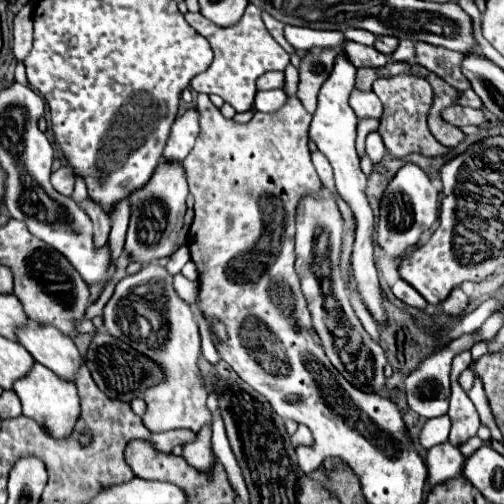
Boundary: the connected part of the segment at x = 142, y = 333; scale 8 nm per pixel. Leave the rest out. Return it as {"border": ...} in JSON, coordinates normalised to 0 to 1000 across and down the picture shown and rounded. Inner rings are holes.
{"border":[[[300,520],[284,528],[272,544],[248,548],[228,567],[228,583],[212,599],[204,631],[208,651],[220,667],[252,675],[252,683],[319,722],[319,730],[327,734],[331,754],[308,770],[296,770],[284,786],[284,794],[292,798],[284,841],[292,841],[300,857],[331,857],[347,849],[375,849],[395,857],[403,841],[419,837],[419,817],[407,806],[411,774],[391,734],[391,710],[399,702],[395,651],[379,619],[379,607],[367,595],[359,595],[347,579],[343,544],[335,544],[327,528]],[[304,615],[312,615],[319,631],[284,635],[284,627],[300,627]]]}

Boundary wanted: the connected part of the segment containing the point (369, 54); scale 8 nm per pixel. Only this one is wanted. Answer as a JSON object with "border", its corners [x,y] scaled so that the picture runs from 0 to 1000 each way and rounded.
{"border":[[[688,83],[677,91],[677,99],[688,107],[688,115],[708,131],[732,131],[732,135],[760,135],[760,127],[768,127],[768,111],[756,107],[752,99],[736,95],[736,91],[720,91],[720,87],[704,87],[704,83]]]}

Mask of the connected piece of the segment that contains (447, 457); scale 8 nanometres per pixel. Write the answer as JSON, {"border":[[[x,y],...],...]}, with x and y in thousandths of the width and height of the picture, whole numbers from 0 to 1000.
{"border":[[[891,877],[851,889],[851,929],[859,933],[859,944],[851,944],[851,974],[879,952],[915,944],[919,921],[923,921],[923,905],[911,897],[911,889],[895,885]]]}

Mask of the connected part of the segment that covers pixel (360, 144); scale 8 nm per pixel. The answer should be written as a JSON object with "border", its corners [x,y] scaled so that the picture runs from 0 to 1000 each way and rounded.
{"border":[[[720,238],[720,242],[712,242],[712,250],[708,250],[708,302],[712,302],[712,310],[724,306],[724,270],[732,262],[748,258],[748,250],[752,250],[752,238]]]}

